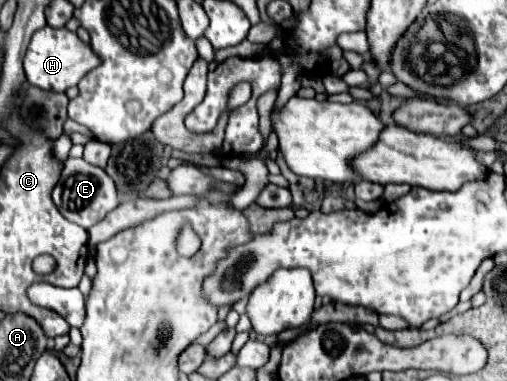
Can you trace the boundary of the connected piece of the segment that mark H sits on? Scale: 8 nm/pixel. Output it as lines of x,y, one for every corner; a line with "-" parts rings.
45,26
33,34
23,60
27,82
31,86
53,90
53,92
65,92
67,88
77,86
77,82
95,66
99,66
99,58
95,56
91,46
83,44
75,32
69,32
67,28
51,28
51,26

